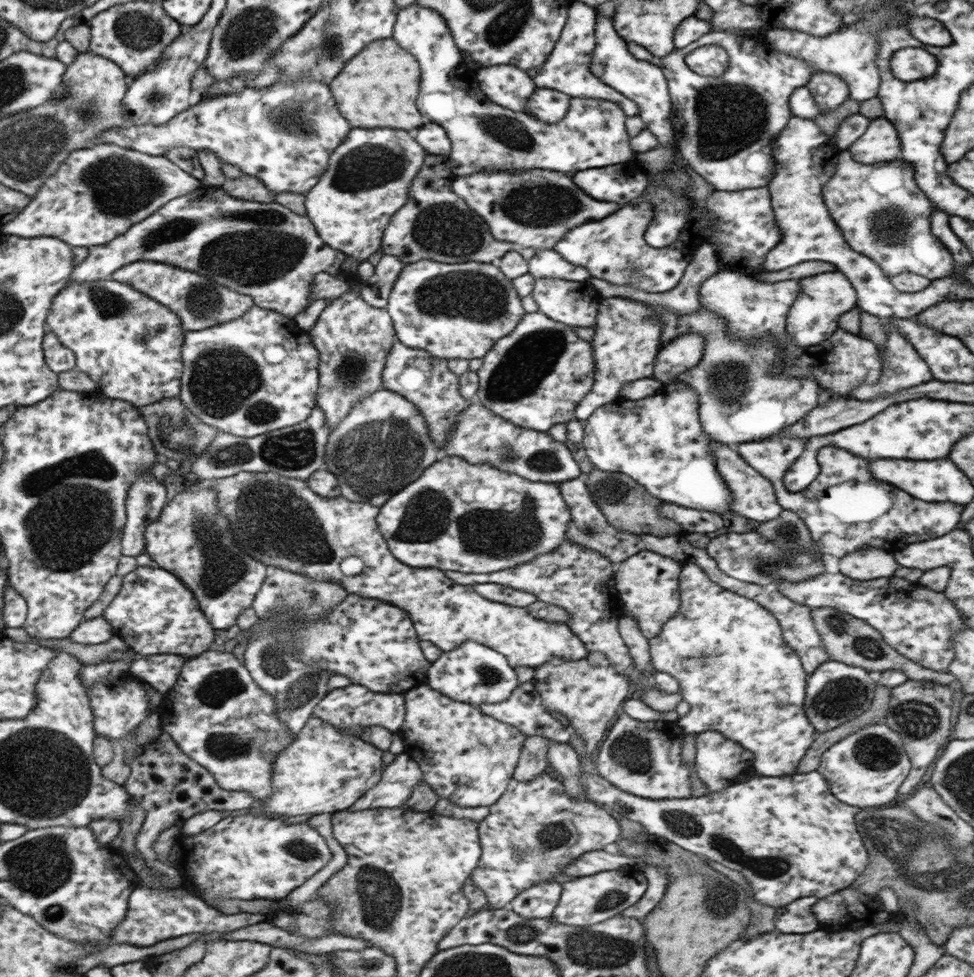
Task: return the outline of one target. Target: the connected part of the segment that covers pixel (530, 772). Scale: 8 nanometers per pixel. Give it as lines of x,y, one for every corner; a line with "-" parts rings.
541,736
525,737
522,742
519,760
515,763
512,778
517,782
531,780
533,776
546,774
549,769
547,762
547,743
549,740

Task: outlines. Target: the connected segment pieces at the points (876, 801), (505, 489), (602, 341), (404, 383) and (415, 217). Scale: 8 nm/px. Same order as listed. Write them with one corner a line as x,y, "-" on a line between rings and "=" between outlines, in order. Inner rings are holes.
875,723
855,730
826,748
816,771
826,780
828,790
837,800
861,809
883,806
895,799
909,769
900,736
885,723
=
440,455
413,483
401,488
379,507
375,523
389,553
403,564
485,574
529,562
561,545
566,538
569,508
555,483
529,482
525,477
503,472
490,464
469,464
458,456
=
602,297
593,326
593,337
588,341
594,362
592,387
578,400
574,418
583,422
596,408
616,402
623,383
652,378
654,358
659,350
660,320
650,307
625,297
=
397,340
386,354
380,388
396,392
414,404
425,421
430,441
439,448
439,453
443,452
441,446
446,444
457,415
471,403
470,399
460,395
458,376
447,368
447,360
432,357
420,348
409,348
=
425,155
423,164
411,179
405,204
391,215
384,228
380,240
382,255
374,266
373,276
358,285
358,294
363,302
373,308
384,309
389,291
404,264
418,260
434,260
443,264
491,263
506,252
515,250
513,244
495,240
485,221
451,192
453,177
447,156

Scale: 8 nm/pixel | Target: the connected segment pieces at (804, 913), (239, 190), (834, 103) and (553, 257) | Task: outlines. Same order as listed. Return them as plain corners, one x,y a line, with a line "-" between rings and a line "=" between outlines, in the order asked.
807,896
792,900
782,907
775,907
773,926
775,930
785,934
805,934
820,928
819,922
810,911
817,900
813,896
=
242,174
238,178
225,177
220,187
233,198
259,203
274,202
274,192
265,188
258,178
248,174
=
814,73
806,83
806,87
821,112
832,111
848,98
846,84
829,73
=
553,249
537,250
527,261
527,273
535,278
551,278
574,282
587,281
589,273
581,266
569,264

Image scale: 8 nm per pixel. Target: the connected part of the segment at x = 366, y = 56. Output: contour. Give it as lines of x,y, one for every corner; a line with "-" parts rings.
390,37
373,41
353,56
329,82
329,90
339,114
355,128
419,128
427,120
415,110
417,84
417,62

